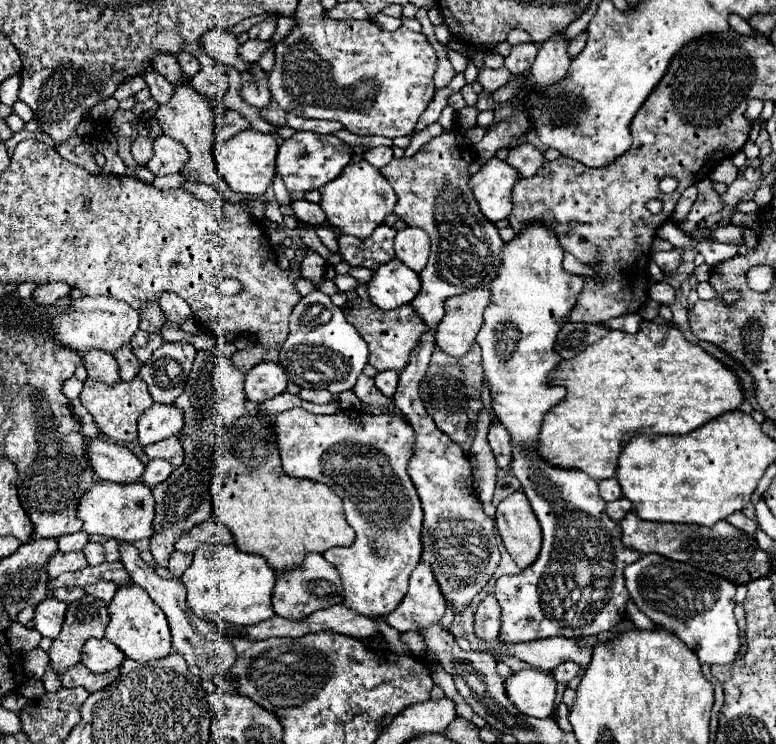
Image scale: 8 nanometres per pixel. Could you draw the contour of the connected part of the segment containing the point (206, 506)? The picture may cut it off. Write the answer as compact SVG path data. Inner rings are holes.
M211 334L215 344L211 350L199 350L189 372L189 380L185 384L183 394L175 400L175 404L185 412L185 426L179 432L179 440L185 448L185 464L171 472L171 476L155 486L155 520L153 528L155 534L149 540L149 548L157 566L167 568L169 556L173 552L173 544L187 534L193 526L211 518L211 470L213 470L213 444L217 442L215 424L221 422L223 426L231 426L239 416L245 414L245 390L243 380L245 372L237 368L231 358L223 356L217 346L229 344L235 336L215 336Z

